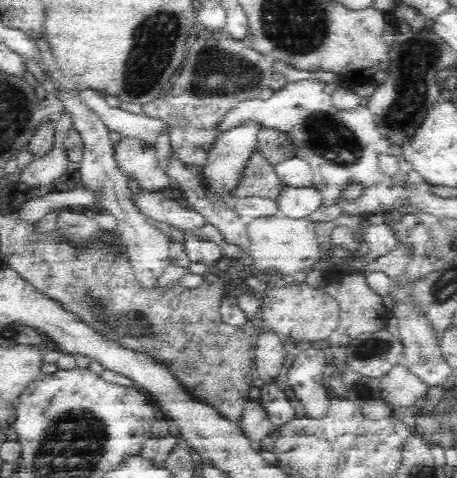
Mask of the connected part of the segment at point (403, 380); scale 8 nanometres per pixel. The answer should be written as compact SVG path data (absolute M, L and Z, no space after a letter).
M399 363L379 379L382 397L389 402L392 409L414 406L419 399L425 397L429 389L420 377Z

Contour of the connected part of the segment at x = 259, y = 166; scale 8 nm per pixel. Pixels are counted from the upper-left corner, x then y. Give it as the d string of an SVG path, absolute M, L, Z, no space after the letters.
M254 151L246 164L244 178L240 180L236 192L232 194L231 202L245 196L259 196L276 200L284 187L285 184L278 178L275 168L258 151Z

